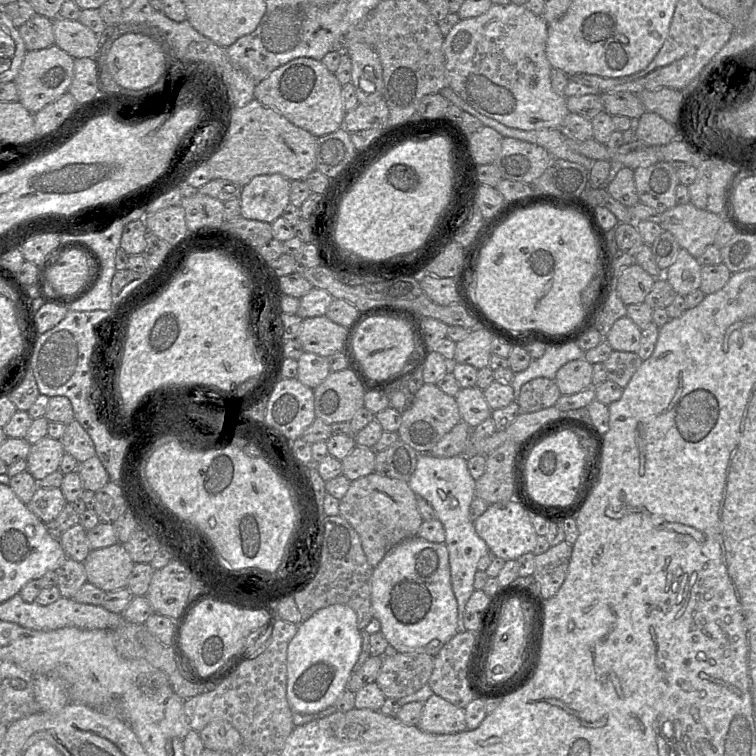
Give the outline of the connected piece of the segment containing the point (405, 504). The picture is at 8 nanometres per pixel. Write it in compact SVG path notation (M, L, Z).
M375 471L351 481L348 491L340 499L339 512L359 534L362 549L372 567L376 567L386 553L398 543L418 535L424 520L419 512L417 500L418 496L409 487L408 481L393 479Z

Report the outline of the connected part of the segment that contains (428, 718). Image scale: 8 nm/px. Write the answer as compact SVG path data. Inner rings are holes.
M433 694L424 703L418 726L433 734L453 734L467 730L465 710Z

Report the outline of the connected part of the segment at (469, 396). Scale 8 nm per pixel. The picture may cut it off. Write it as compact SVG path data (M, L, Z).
M477 386L461 388L455 398L461 421L466 422L471 428L491 417L492 410L484 397L483 390Z

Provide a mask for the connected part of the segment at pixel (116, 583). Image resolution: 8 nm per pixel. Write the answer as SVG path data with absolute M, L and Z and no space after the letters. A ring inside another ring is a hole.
M121 543L91 550L82 563L87 582L105 592L126 588L135 564Z

